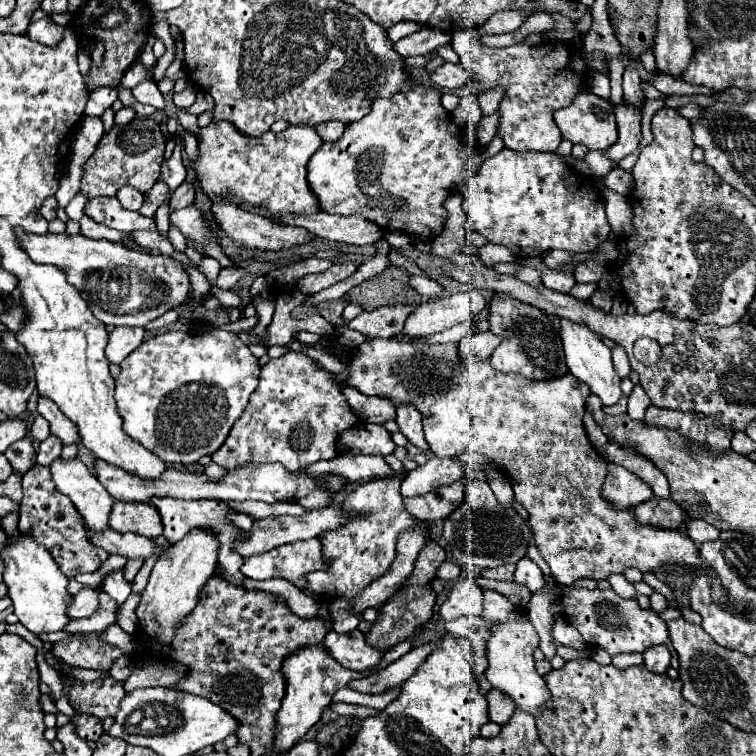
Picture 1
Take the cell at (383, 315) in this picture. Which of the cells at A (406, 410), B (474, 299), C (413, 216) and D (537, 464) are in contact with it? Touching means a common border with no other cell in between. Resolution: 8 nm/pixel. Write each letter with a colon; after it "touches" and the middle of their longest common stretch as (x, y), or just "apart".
A: apart
B: touches (406, 318)
C: apart
D: touches (381, 337)

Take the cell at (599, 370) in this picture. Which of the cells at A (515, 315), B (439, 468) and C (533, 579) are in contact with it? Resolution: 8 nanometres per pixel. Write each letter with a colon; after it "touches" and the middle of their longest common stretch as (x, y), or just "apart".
A: touches (562, 347)
B: apart
C: apart

